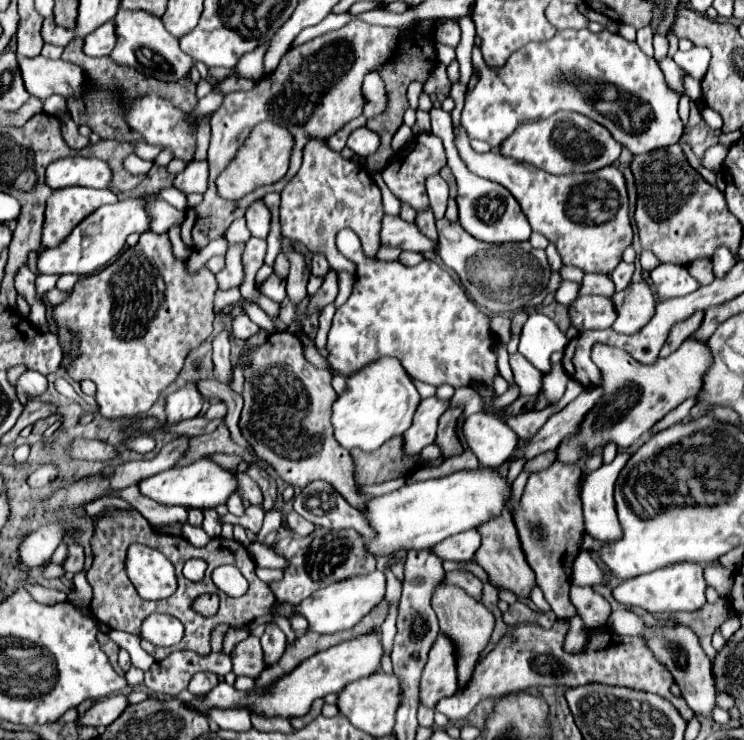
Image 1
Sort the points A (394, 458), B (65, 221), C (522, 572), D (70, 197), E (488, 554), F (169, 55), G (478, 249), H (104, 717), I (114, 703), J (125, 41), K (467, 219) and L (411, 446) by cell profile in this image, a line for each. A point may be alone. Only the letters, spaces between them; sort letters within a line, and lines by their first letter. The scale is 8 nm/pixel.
A
B D
C E
F J
G
H I
K
L

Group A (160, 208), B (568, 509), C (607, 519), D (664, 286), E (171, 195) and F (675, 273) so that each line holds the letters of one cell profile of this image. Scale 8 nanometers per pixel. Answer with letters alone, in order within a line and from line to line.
A
B
C
D F
E

